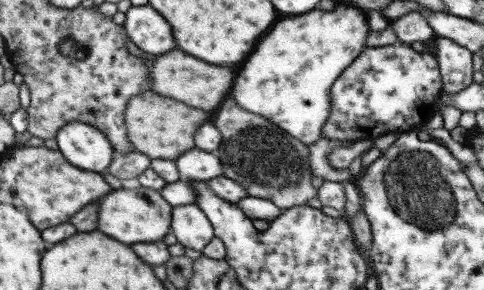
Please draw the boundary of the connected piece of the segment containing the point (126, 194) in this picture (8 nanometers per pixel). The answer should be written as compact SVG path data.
M139 186L135 189L114 190L101 201L99 231L121 243L151 243L163 241L171 231L172 205L163 199L160 191Z

